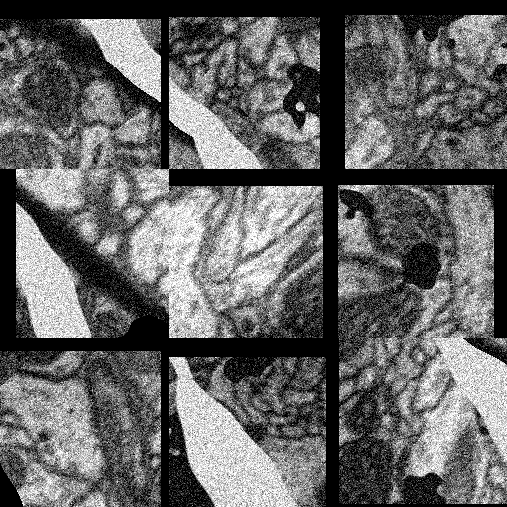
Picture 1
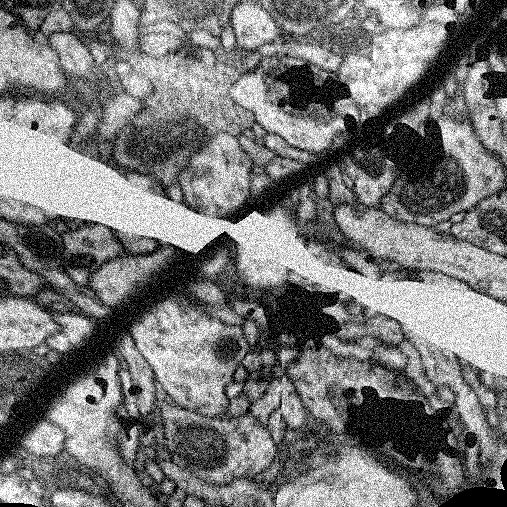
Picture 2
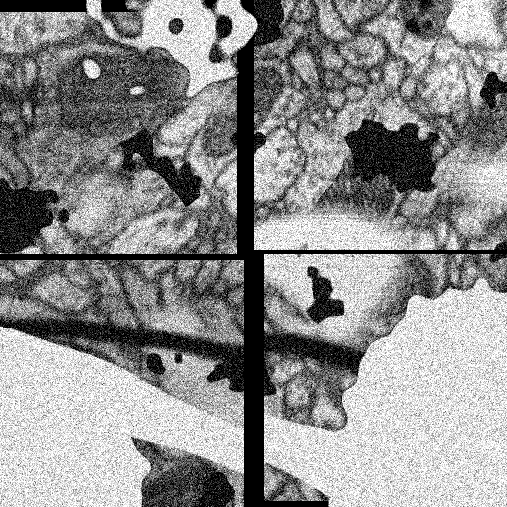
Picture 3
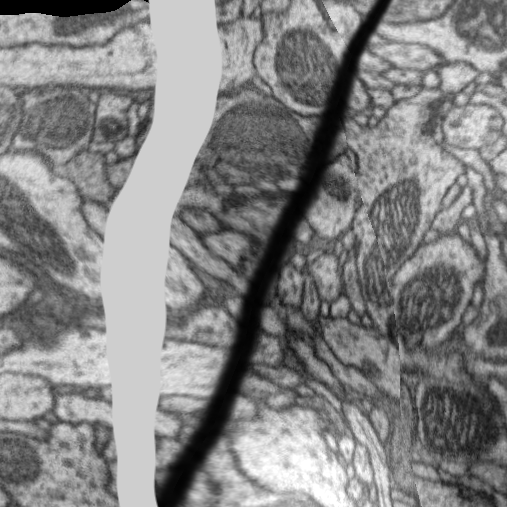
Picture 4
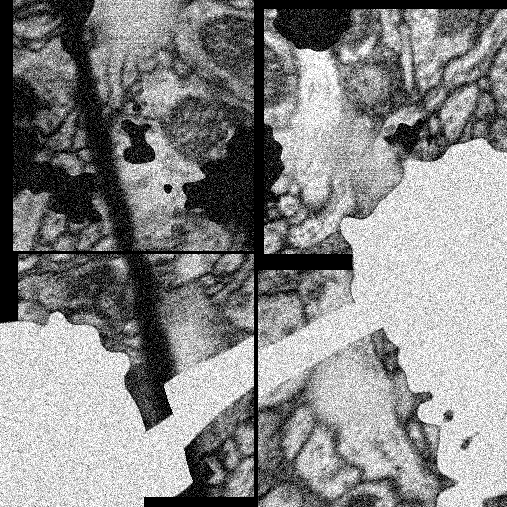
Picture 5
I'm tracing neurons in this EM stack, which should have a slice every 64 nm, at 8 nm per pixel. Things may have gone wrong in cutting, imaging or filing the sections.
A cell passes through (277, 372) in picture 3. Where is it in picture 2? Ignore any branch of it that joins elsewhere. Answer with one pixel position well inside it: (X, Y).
(239, 408)

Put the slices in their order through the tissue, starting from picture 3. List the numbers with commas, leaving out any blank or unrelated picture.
3, 4, 5, 1, 2

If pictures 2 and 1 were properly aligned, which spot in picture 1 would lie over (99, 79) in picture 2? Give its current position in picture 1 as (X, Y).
(436, 372)

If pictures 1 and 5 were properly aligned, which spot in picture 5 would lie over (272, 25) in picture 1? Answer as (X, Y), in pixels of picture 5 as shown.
(282, 240)

